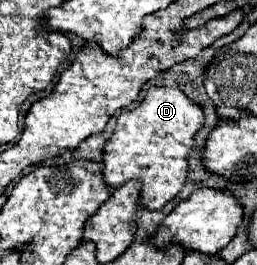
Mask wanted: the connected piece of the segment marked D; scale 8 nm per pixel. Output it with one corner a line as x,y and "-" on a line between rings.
151,87
147,97
131,111
117,117
117,127
103,151
103,181
117,189
129,179
141,181
139,205
149,211
161,209
171,201
187,177
187,153
193,149
193,137
203,127
203,109
189,101
175,87

